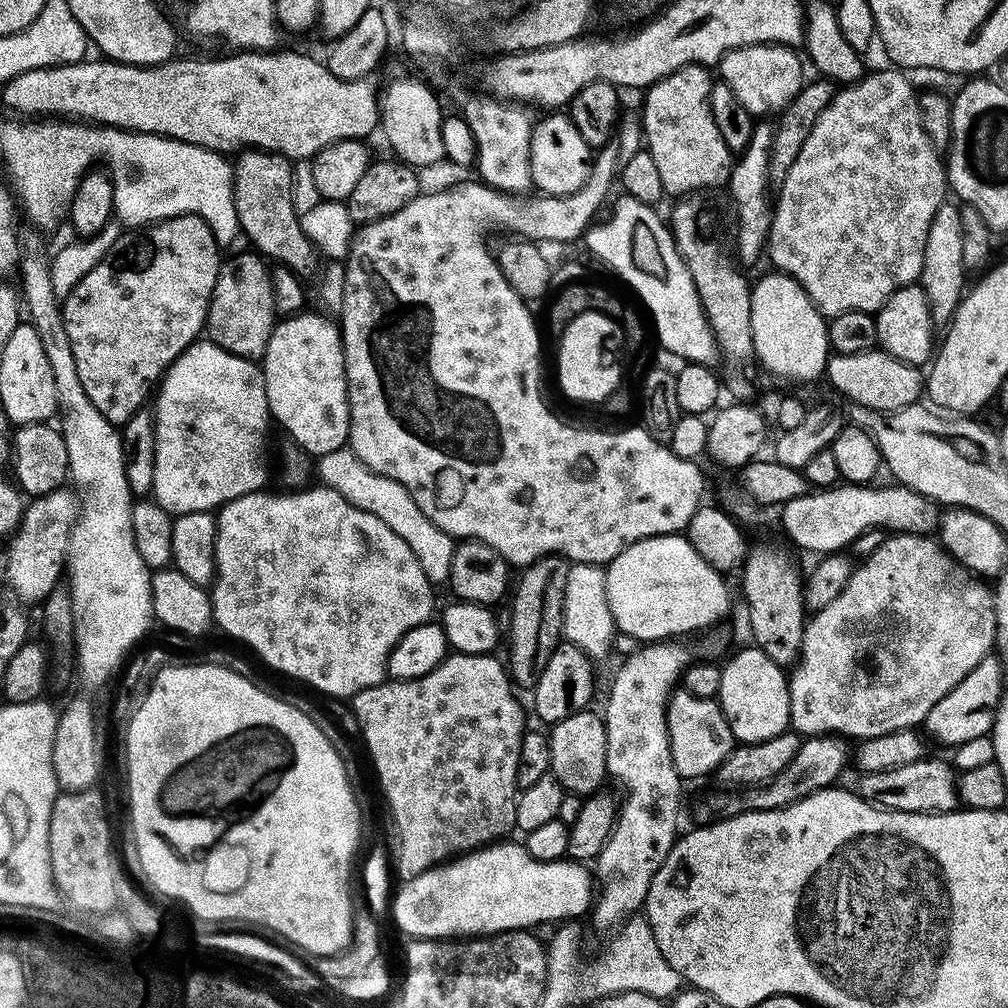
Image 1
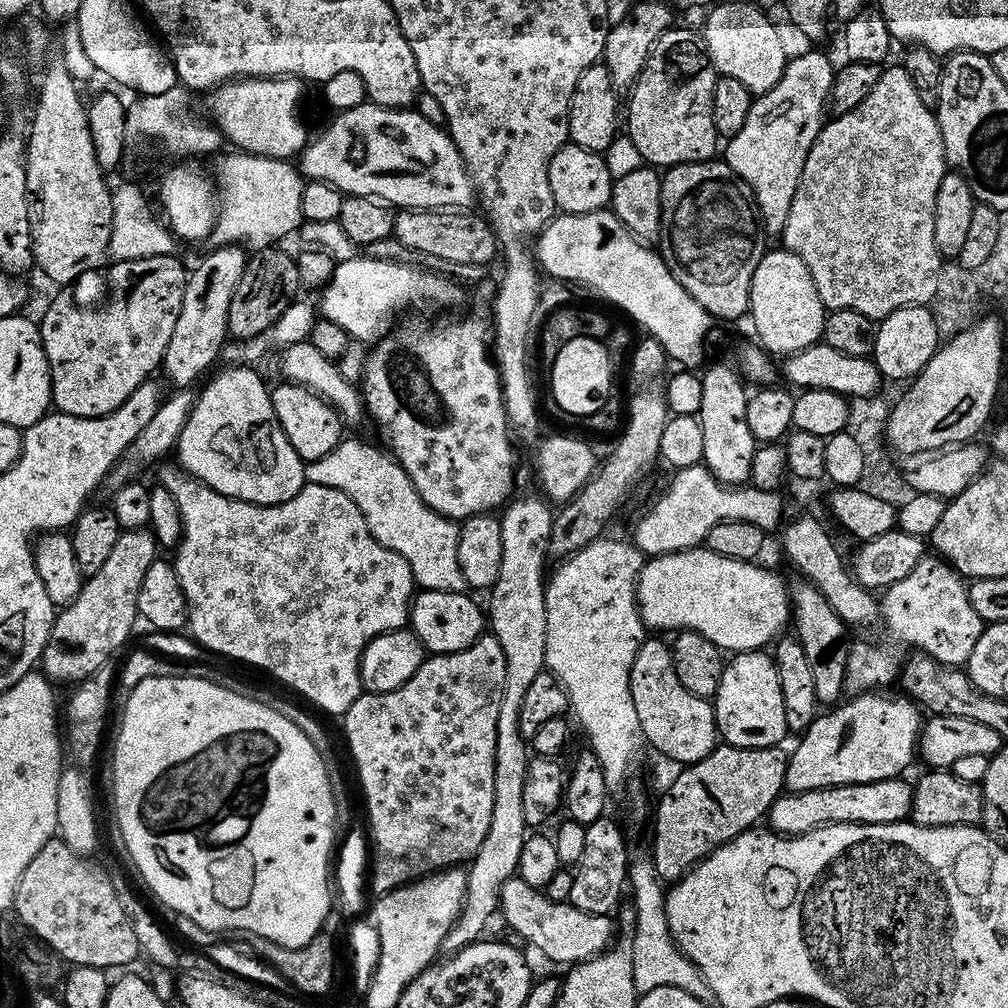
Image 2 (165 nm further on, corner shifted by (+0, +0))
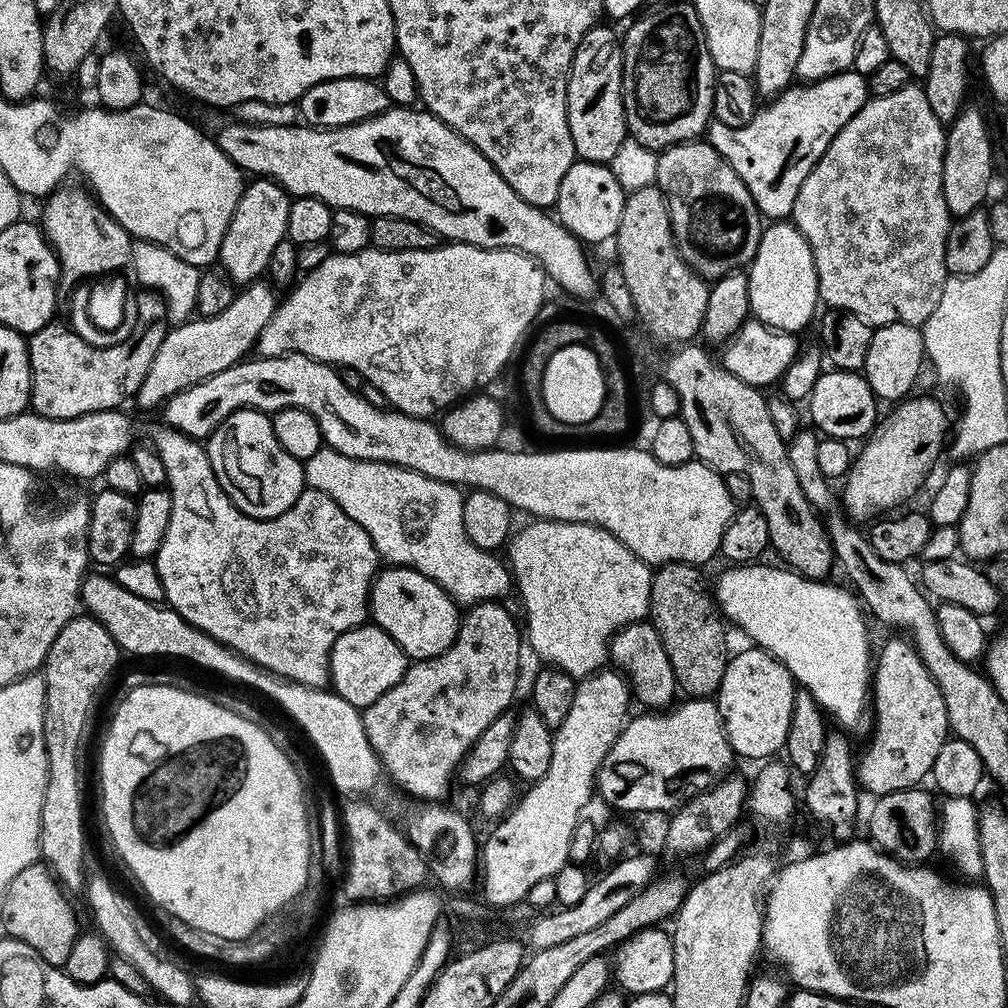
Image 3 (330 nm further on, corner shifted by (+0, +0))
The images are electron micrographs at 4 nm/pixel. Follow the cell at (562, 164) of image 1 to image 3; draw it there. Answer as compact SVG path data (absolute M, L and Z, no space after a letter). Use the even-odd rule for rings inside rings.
M577 159L575 164L566 170L562 186L558 186L558 198L554 205L555 215L561 224L585 245L600 244L603 240L611 241L622 222L622 206L625 191L618 186L608 164L592 164L589 160Z

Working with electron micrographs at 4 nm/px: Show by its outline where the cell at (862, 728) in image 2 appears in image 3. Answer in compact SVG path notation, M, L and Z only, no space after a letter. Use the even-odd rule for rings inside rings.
M907 638L888 640L874 660L874 675L870 680L870 708L876 711L872 737L855 761L856 779L865 793L885 796L903 788L915 788L929 779L934 758L949 739L946 702L940 687L926 670L922 658Z

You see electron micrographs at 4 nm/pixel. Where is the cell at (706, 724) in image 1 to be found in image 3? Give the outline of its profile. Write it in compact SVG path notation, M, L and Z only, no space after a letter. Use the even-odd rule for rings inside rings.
M637 622L618 629L608 645L608 654L611 663L617 664L613 665L627 680L635 703L637 700L645 704L643 707L648 710L664 710L677 699L676 679L670 658L666 658L666 646L662 646L662 638L658 638L658 630L654 630L651 622Z

